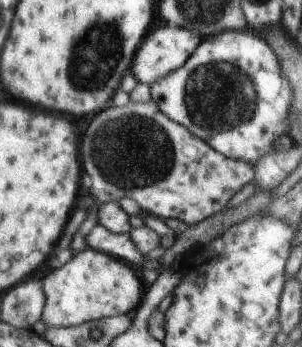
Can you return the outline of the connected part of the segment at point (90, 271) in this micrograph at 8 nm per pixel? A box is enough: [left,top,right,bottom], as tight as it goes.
[41,247,142,328]

